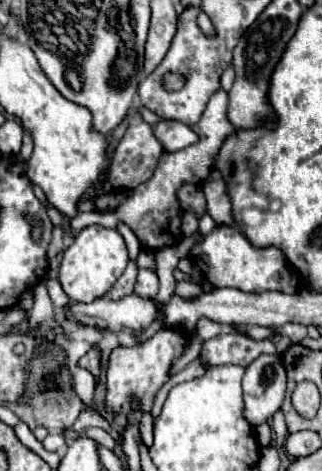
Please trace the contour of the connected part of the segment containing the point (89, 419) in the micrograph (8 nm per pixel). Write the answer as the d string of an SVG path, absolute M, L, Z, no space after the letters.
M86 408L80 413L71 429L81 431L89 427L100 427L109 432L116 441L119 440L119 433L111 427L103 416L92 409Z

